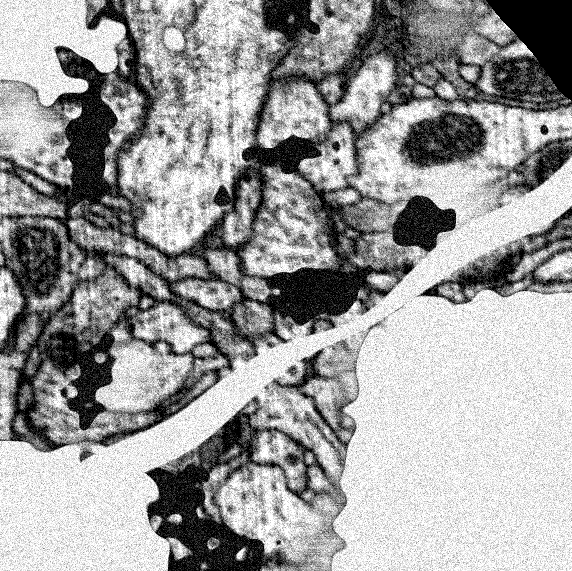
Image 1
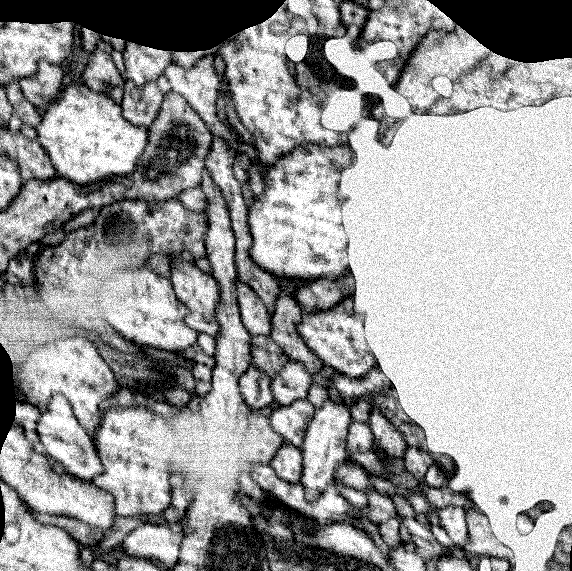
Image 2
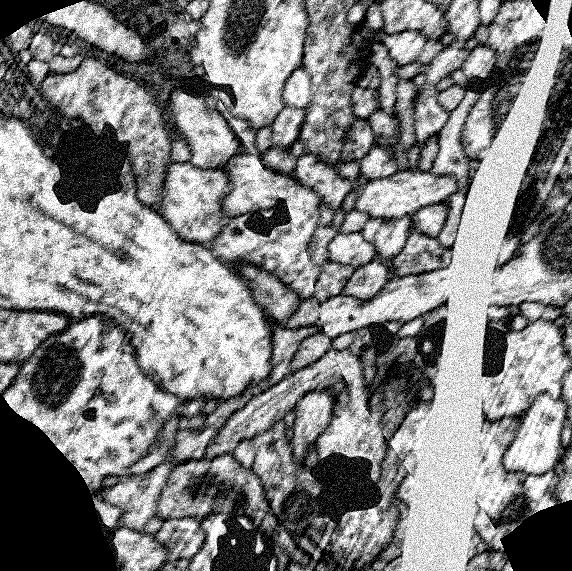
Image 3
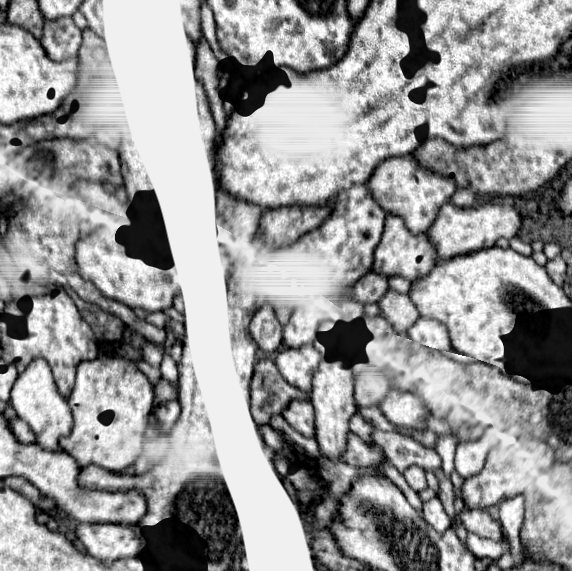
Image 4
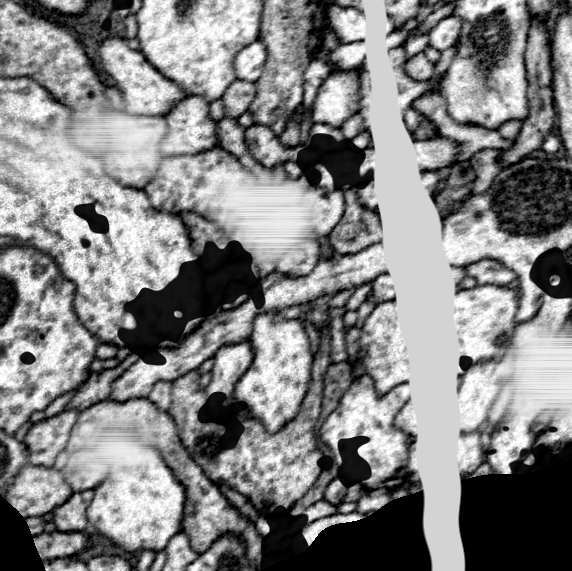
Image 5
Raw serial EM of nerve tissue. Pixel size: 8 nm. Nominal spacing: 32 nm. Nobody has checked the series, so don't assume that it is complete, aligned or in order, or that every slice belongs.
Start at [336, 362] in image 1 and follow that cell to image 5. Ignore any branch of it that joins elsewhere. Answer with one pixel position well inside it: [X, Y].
[323, 208]

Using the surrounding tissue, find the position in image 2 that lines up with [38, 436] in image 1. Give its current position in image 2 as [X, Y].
[35, 274]

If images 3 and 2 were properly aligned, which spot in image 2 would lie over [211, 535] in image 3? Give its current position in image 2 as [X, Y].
[134, 129]

